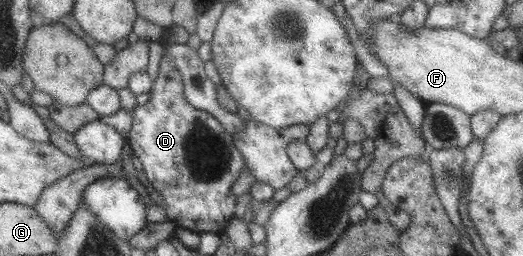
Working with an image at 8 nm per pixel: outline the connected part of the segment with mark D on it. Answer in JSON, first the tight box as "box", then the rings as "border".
{"box":[126,44,244,234],"border":[[[163,44],[163,53],[158,63],[158,75],[154,82],[152,82],[152,90],[150,90],[148,101],[144,104],[136,105],[132,110],[133,120],[131,123],[131,130],[128,132],[126,140],[132,153],[141,163],[142,170],[149,184],[151,184],[155,192],[161,196],[161,200],[163,200],[163,204],[166,206],[164,211],[168,220],[175,226],[182,227],[196,234],[205,232],[219,234],[227,227],[228,220],[233,217],[233,212],[235,212],[237,196],[231,193],[231,184],[233,184],[234,179],[237,179],[237,176],[239,176],[241,168],[244,167],[243,157],[241,157],[241,153],[237,151],[237,147],[233,144],[231,135],[219,124],[219,122],[217,122],[217,120],[215,120],[215,118],[213,118],[213,116],[211,116],[211,114],[203,112],[203,110],[199,110],[199,108],[193,108],[191,104],[187,104],[187,100],[183,97],[182,76],[179,74],[179,70],[175,68],[175,64],[169,60],[166,48],[167,44]]]}

